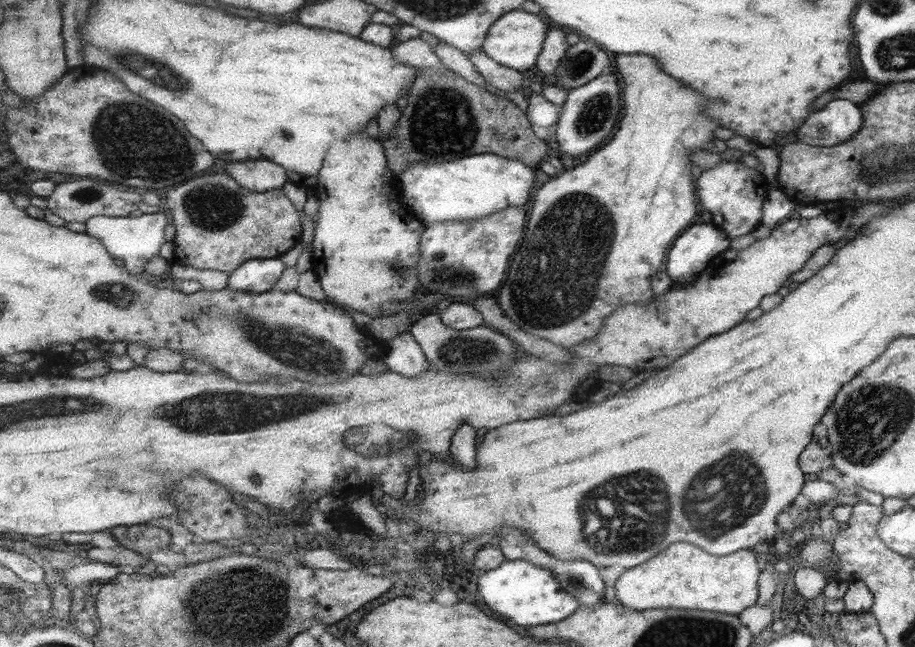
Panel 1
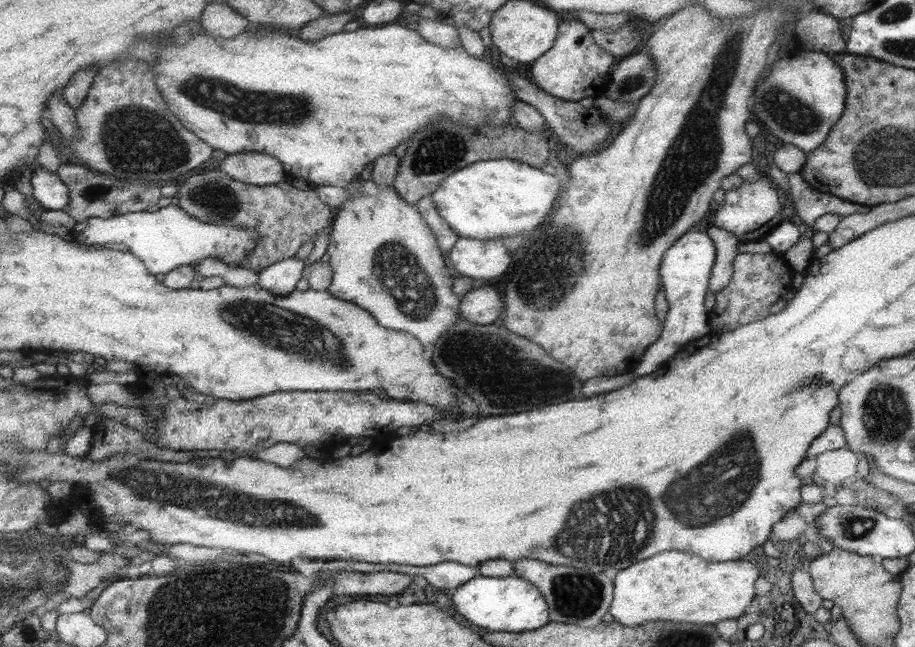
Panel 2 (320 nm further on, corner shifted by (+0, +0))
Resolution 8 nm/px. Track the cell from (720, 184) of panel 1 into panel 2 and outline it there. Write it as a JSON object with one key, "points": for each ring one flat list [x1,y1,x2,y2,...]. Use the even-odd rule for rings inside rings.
{"points":[[760,174,755,180,743,180,737,190,725,191,724,199,714,211,713,226,730,232,739,243,764,240,780,218,779,194,771,180]]}

